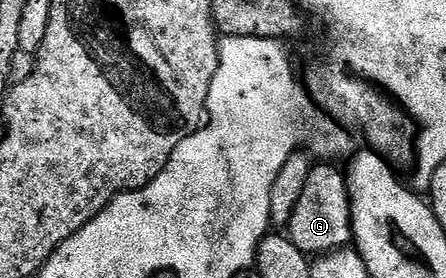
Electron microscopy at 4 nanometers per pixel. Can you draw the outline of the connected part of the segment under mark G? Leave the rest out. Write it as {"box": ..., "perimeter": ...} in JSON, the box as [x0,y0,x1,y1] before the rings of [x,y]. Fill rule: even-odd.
{"box":[286,162,353,258],"perimeter":[[[320,162],[308,169],[306,190],[302,190],[302,198],[292,215],[292,222],[286,229],[289,240],[298,246],[298,250],[315,258],[326,252],[336,252],[347,248],[353,243],[352,218],[348,210],[348,193],[346,191],[346,176],[328,162]]]}

